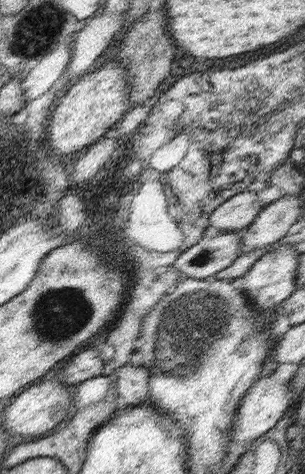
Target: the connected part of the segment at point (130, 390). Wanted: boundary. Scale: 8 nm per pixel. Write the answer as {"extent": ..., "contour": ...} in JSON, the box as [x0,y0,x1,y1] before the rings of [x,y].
{"extent":[116,365,149,406],"contour":[[[123,365],[117,371],[116,388],[119,400],[124,401],[126,406],[137,406],[143,404],[149,399],[149,372],[143,366],[134,367],[132,365]]]}

